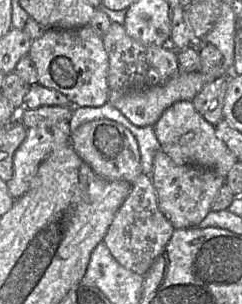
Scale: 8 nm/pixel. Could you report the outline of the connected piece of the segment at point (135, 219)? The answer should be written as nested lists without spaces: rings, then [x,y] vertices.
[[[142,173],[132,184],[129,196],[116,213],[103,241],[117,262],[126,269],[144,276],[162,254],[174,231],[174,226],[159,208],[157,192],[151,177]]]

